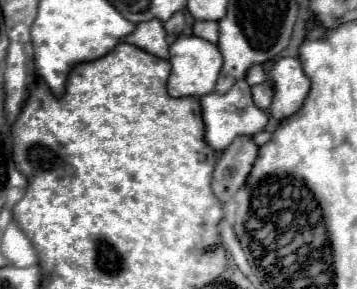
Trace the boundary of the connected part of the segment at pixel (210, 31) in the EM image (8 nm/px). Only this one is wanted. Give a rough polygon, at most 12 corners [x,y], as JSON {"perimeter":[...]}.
{"perimeter":[[195,22],[193,32],[199,38],[217,44],[217,22]]}

